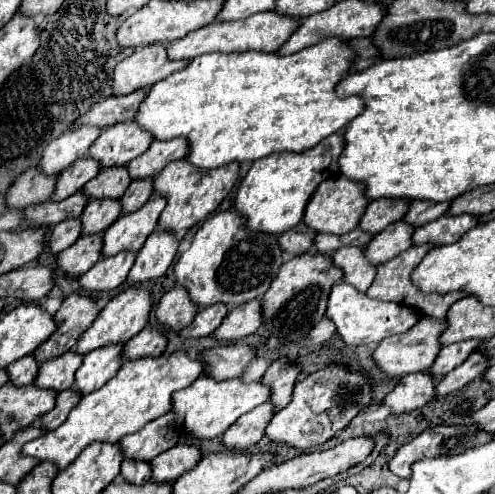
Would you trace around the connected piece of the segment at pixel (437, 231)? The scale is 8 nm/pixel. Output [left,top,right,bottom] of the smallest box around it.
[412,214,478,248]

